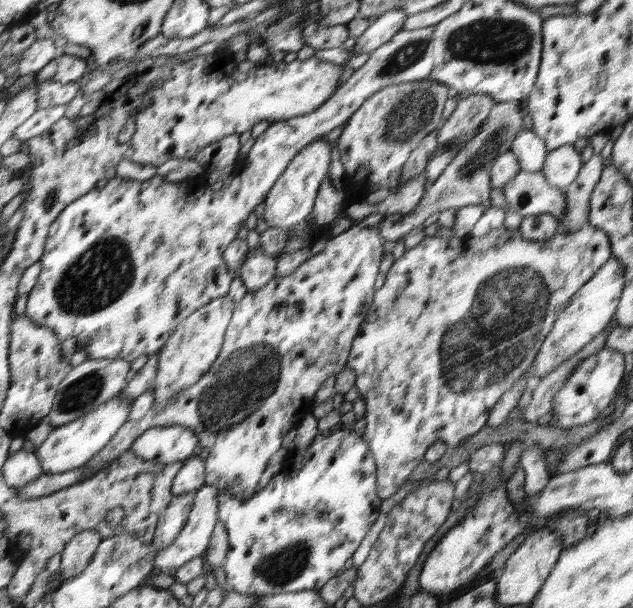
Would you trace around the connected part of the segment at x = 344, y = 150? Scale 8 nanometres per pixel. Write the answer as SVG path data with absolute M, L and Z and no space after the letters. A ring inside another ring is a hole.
M402 82L398 85L386 86L377 91L343 124L342 135L338 139L340 161L344 166L342 194L346 198L345 205L360 203L368 199L368 195L381 187L392 190L404 173L405 163L413 150L421 144L429 134L433 134L442 125L442 109L448 99L448 86L434 82Z

